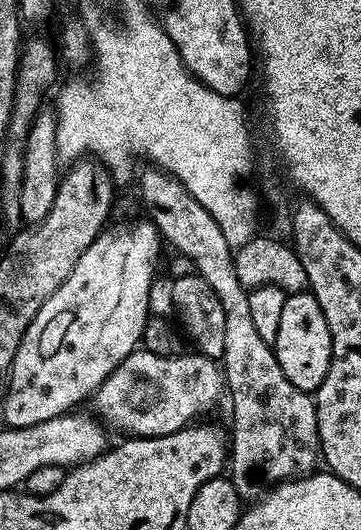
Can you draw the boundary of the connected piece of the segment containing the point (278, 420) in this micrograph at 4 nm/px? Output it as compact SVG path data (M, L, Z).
M145 166L145 169L140 169L139 175L136 177L135 185L141 191L141 200L145 203L148 219L152 220L153 225L156 226L157 231L161 234L161 239L166 245L173 247L174 253L181 253L189 256L194 262L196 268L196 275L209 283L211 290L215 290L215 294L219 298L219 302L223 306L223 314L225 315L225 330L223 338L223 354L220 358L220 365L225 373L225 386L227 389L227 400L233 403L233 436L231 432L231 451L227 456L227 468L231 473L231 479L235 490L239 490L239 494L243 498L257 498L262 495L270 486L274 484L282 484L284 480L295 480L298 476L307 476L314 471L319 464L319 441L317 439L317 405L314 397L308 392L299 390L295 386L291 386L287 374L283 374L283 366L279 366L277 356L273 353L273 349L267 342L263 342L263 338L259 338L259 334L255 331L255 325L251 319L251 309L249 307L249 292L239 282L238 276L235 274L235 266L233 265L234 249L229 247L227 238L223 238L223 230L219 230L219 222L215 222L215 218L211 218L211 214L207 214L207 210L203 210L203 206L199 206L199 202L195 202L192 194L185 189L183 182L174 180L168 172L161 171L156 166Z

